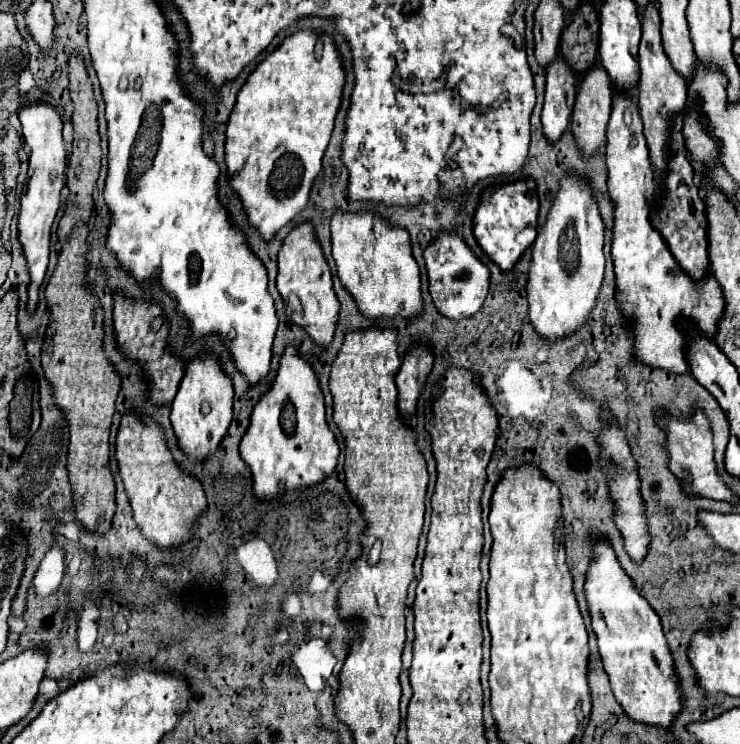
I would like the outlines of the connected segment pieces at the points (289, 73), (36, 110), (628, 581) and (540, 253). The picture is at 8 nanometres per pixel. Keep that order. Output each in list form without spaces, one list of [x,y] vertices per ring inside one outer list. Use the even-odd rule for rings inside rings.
[[[296,32],[258,64],[238,92],[238,100],[226,128],[224,162],[230,176],[230,186],[242,200],[248,224],[256,228],[266,242],[272,242],[280,228],[290,226],[308,204],[310,188],[320,174],[322,156],[330,142],[334,118],[340,108],[342,86],[344,70],[334,42],[328,36]]]
[[[26,102],[18,114],[22,124],[24,142],[30,150],[28,160],[28,176],[26,176],[26,192],[20,200],[20,216],[18,216],[18,240],[22,246],[22,254],[26,258],[30,284],[28,284],[28,304],[26,312],[34,314],[38,306],[38,288],[44,282],[48,252],[50,252],[50,228],[60,208],[60,190],[66,182],[64,178],[64,138],[62,138],[62,120],[60,114],[50,104],[32,104]]]
[[[590,532],[590,566],[586,570],[584,594],[592,620],[592,630],[598,638],[604,670],[608,672],[614,696],[630,718],[638,722],[658,724],[668,728],[682,708],[672,656],[662,634],[660,618],[652,606],[638,594],[632,578],[620,566],[612,542],[606,536]]]
[[[576,176],[560,182],[560,192],[550,208],[546,226],[538,230],[532,246],[530,278],[526,286],[530,322],[542,338],[564,340],[576,334],[590,318],[604,276],[604,222],[590,188]]]

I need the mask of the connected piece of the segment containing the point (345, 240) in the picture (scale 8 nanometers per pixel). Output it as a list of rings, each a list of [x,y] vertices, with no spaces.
[[[336,212],[332,218],[332,256],[336,260],[338,278],[352,294],[362,316],[370,320],[402,316],[406,322],[414,322],[422,316],[424,300],[418,264],[404,228],[390,226],[376,214]]]

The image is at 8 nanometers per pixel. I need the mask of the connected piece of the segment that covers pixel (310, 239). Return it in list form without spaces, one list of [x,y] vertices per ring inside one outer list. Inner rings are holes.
[[[304,224],[294,228],[278,254],[278,278],[276,288],[280,296],[286,302],[286,316],[292,324],[304,328],[304,332],[310,336],[310,340],[320,346],[322,350],[328,350],[334,340],[334,332],[338,326],[338,314],[340,314],[340,302],[332,288],[332,274],[326,264],[326,258],[322,254],[320,244],[314,238],[312,226]]]

